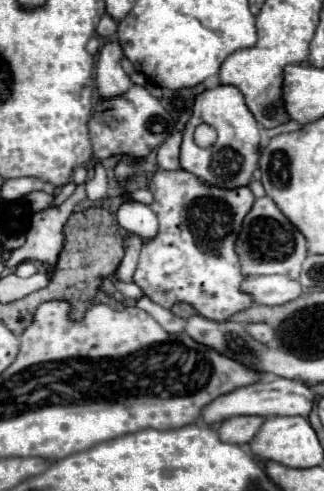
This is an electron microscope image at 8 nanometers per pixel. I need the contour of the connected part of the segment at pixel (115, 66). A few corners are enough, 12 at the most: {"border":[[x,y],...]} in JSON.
{"border":[[115,40],[99,52],[97,80],[103,102],[125,94],[131,80],[119,64]]}

